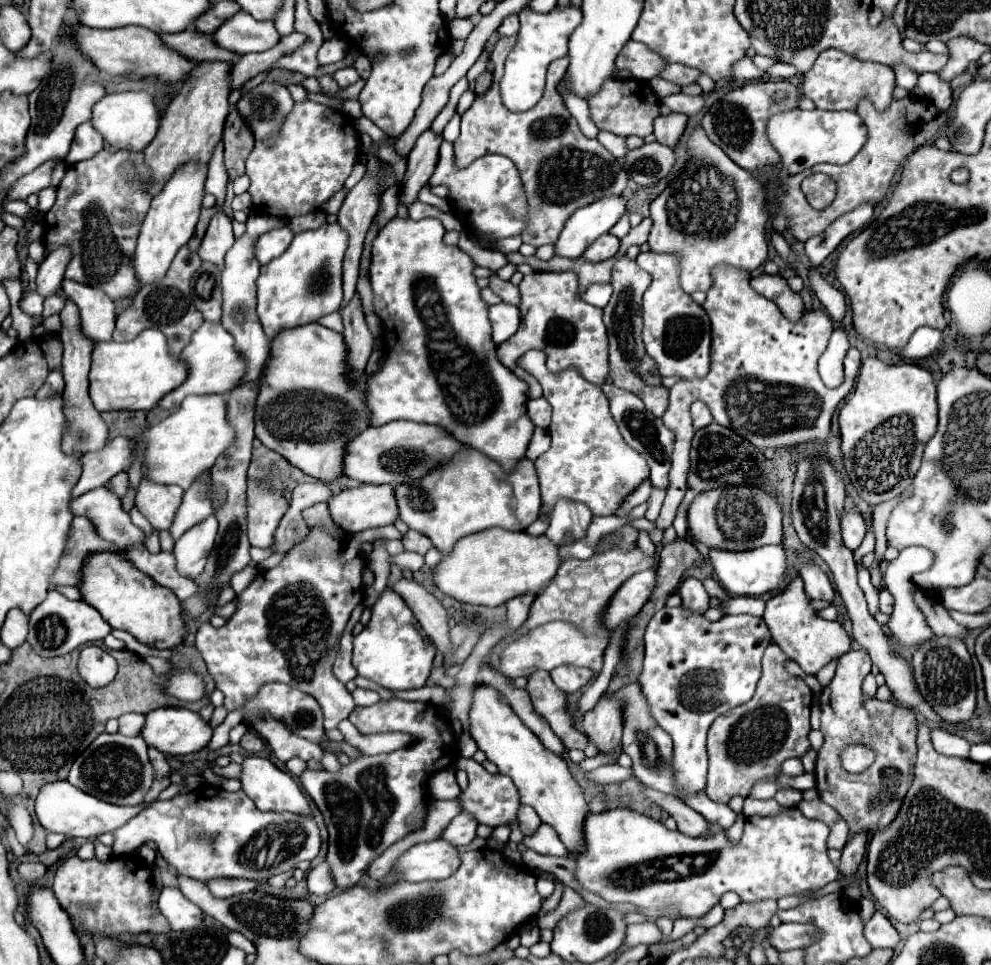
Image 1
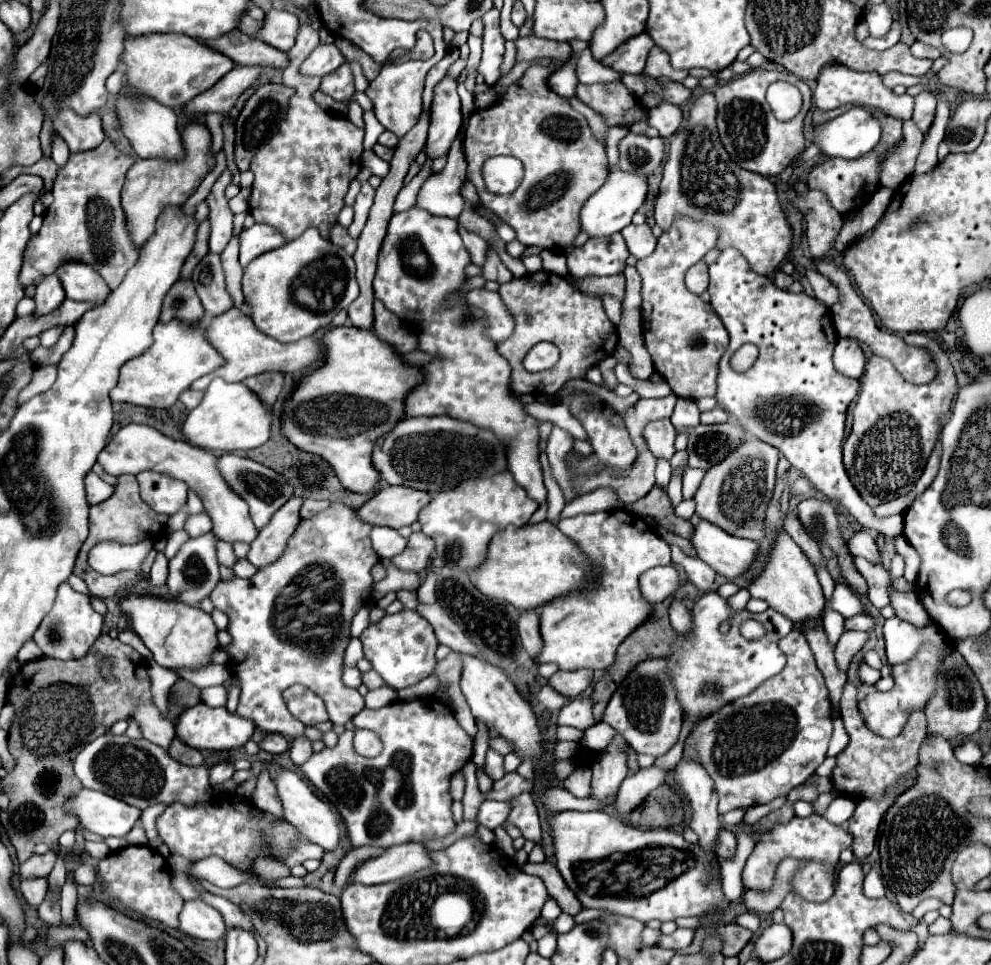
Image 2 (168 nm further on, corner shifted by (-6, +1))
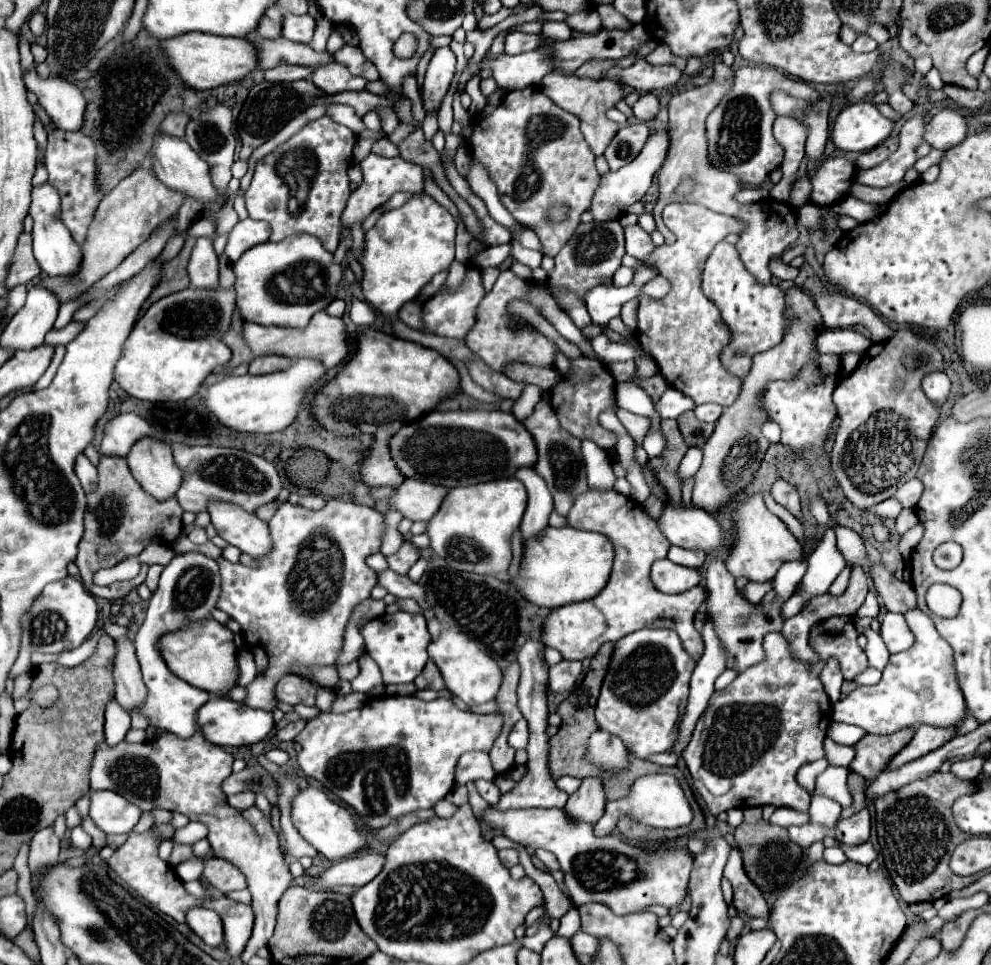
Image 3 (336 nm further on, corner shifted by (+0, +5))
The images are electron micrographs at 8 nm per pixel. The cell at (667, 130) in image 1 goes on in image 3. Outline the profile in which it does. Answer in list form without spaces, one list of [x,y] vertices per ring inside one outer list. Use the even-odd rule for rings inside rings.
[[[644,93],[644,95],[634,103],[632,111],[634,111],[634,115],[636,115],[638,119],[650,121],[650,119],[656,117],[658,107],[660,107],[660,105],[658,105],[658,97],[656,97],[654,93]]]

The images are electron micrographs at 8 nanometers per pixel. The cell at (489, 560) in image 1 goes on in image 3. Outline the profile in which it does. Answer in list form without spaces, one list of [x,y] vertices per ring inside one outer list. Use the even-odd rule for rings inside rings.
[[[548,527],[542,531],[542,539],[534,539],[534,543],[526,547],[520,573],[512,579],[512,585],[534,605],[554,609],[596,597],[610,579],[612,563],[614,545],[606,535],[594,531],[578,531],[572,527]]]

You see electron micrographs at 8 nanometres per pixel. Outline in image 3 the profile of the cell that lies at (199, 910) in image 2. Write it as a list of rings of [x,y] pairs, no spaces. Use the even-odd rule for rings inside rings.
[[[206,907],[190,909],[186,915],[186,923],[210,947],[218,947],[224,941],[222,919],[212,909]]]

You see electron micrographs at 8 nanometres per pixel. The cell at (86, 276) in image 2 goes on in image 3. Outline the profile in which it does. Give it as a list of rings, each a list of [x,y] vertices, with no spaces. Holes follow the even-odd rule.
[[[50,183],[36,185],[32,189],[32,205],[30,205],[30,215],[34,219],[34,229],[32,229],[32,241],[34,241],[34,257],[40,265],[40,269],[46,275],[74,275],[82,263],[82,251],[78,243],[72,239],[68,227],[60,219],[60,195],[54,191]]]

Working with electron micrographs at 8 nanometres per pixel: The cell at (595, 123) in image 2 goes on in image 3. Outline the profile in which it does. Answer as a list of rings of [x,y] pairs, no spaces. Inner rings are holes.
[[[548,73],[546,79],[540,81],[540,89],[544,95],[548,95],[554,103],[558,103],[558,107],[562,107],[564,111],[568,113],[574,113],[576,117],[580,117],[582,121],[582,133],[592,149],[592,153],[596,157],[600,157],[604,153],[604,149],[610,145],[610,141],[614,139],[614,135],[618,133],[618,125],[614,121],[608,121],[606,119],[606,109],[614,107],[616,101],[624,99],[624,93],[622,93],[622,85],[618,81],[610,81],[610,79],[600,79],[600,81],[594,81],[594,79],[580,79],[576,75],[562,75],[562,73]]]

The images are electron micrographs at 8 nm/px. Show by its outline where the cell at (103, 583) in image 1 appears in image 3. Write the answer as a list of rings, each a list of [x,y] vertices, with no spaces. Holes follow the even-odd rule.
[[[210,619],[210,623],[194,627],[194,631],[178,631],[178,635],[166,635],[166,639],[162,639],[158,647],[162,647],[162,655],[170,671],[174,671],[174,675],[178,675],[186,683],[218,697],[224,697],[232,687],[236,687],[238,681],[236,645],[234,633],[226,625],[220,625],[218,621]]]

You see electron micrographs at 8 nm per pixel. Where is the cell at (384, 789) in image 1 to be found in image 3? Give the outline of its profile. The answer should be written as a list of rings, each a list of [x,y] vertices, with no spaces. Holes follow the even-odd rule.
[[[380,695],[380,697],[372,697],[368,699],[360,709],[354,709],[354,711],[346,711],[342,715],[336,715],[336,713],[320,713],[318,717],[314,717],[312,721],[308,721],[308,725],[302,729],[302,733],[294,739],[296,743],[302,745],[302,751],[298,753],[298,765],[300,769],[306,773],[306,777],[312,777],[316,781],[320,781],[326,789],[330,789],[336,797],[344,799],[348,805],[352,805],[358,815],[362,817],[366,829],[382,829],[386,827],[392,819],[404,815],[404,813],[410,813],[410,811],[416,811],[416,809],[432,809],[436,801],[444,799],[448,795],[448,791],[454,787],[454,769],[456,769],[456,763],[460,759],[462,753],[466,751],[490,751],[490,747],[494,745],[494,739],[500,735],[500,729],[502,729],[502,715],[500,713],[490,713],[490,715],[478,715],[478,713],[472,713],[472,711],[460,711],[450,699],[446,697],[438,697],[434,701],[420,701],[416,699],[414,695],[410,697],[392,697],[392,695]]]

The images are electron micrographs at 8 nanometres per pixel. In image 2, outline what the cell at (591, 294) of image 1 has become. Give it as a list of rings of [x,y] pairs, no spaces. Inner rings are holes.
[[[606,295],[602,301],[604,301],[606,315],[610,317],[610,321],[612,321],[614,325],[618,325],[618,321],[620,321],[620,301],[618,301],[616,297],[612,297],[612,295]]]

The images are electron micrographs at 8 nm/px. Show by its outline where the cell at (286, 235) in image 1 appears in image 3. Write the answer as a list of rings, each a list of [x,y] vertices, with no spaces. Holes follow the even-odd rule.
[[[244,219],[234,225],[234,229],[228,233],[228,243],[226,243],[226,257],[230,263],[234,263],[244,251],[248,251],[254,245],[266,243],[270,237],[270,227],[264,221],[254,221],[254,219]]]

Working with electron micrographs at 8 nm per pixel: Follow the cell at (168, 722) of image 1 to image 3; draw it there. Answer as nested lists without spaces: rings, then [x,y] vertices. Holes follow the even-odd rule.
[[[212,697],[200,711],[196,719],[198,727],[204,731],[206,739],[210,739],[216,745],[222,747],[240,747],[240,745],[254,745],[262,741],[272,729],[274,729],[274,719],[270,711],[254,709],[244,703],[236,703],[228,697]]]

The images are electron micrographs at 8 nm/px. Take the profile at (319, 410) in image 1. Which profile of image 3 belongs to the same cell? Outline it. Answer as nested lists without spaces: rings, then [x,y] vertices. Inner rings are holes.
[[[366,329],[358,341],[358,353],[354,359],[336,375],[336,379],[316,393],[312,411],[318,423],[330,427],[330,431],[342,431],[346,435],[360,431],[372,433],[378,439],[378,447],[370,451],[362,475],[366,475],[366,483],[370,485],[388,485],[396,489],[406,477],[390,457],[390,439],[400,431],[400,427],[420,419],[438,403],[452,399],[458,391],[458,369],[436,349],[376,329]]]

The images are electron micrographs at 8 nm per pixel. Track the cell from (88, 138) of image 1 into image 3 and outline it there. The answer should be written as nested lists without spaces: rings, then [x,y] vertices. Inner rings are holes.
[[[34,63],[24,73],[24,83],[26,83],[28,91],[32,91],[38,97],[38,103],[46,109],[46,113],[50,115],[50,119],[56,123],[58,129],[80,131],[86,101],[74,83],[70,83],[62,77],[42,79],[36,73]]]

